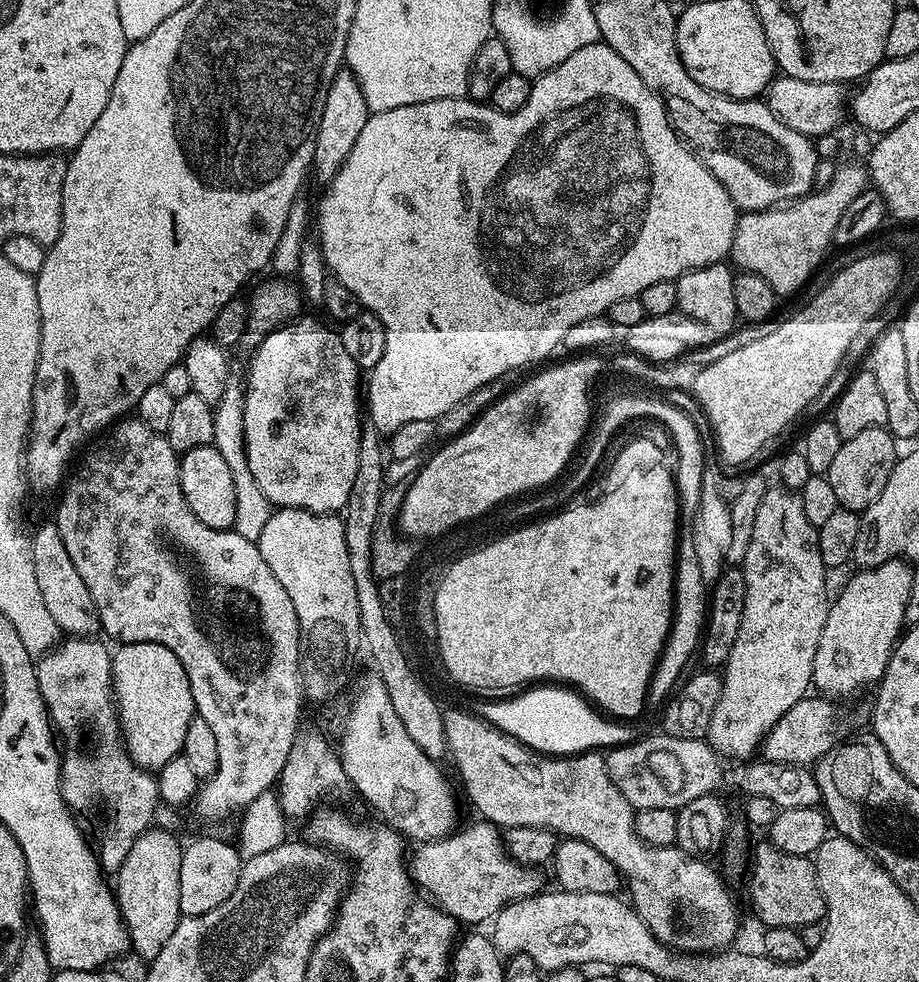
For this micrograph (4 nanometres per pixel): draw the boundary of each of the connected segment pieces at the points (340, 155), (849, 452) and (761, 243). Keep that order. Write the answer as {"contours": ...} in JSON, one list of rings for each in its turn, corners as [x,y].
{"contours":[[[[347,66],[341,67],[334,82],[330,82],[330,90],[326,90],[326,106],[322,106],[322,122],[318,122],[312,155],[310,172],[320,186],[327,186],[338,174],[342,162],[350,158],[350,150],[354,150],[354,142],[358,142],[358,134],[362,134],[362,126],[366,126],[369,115],[366,94],[362,94],[358,78]]],[[[884,426],[867,428],[862,430],[862,434],[854,434],[854,438],[845,440],[826,473],[830,487],[834,490],[834,498],[838,498],[840,507],[863,514],[874,502],[874,498],[882,494],[898,459],[896,447],[896,437],[891,436]]],[[[863,163],[848,164],[845,168],[843,165],[837,167],[830,186],[816,188],[807,196],[801,196],[799,200],[783,206],[737,215],[730,253],[731,263],[737,269],[758,274],[758,278],[766,278],[777,297],[795,296],[829,255],[834,244],[838,218],[842,218],[846,206],[850,206],[850,202],[854,202],[858,194],[865,192],[869,184],[870,177]]]]}

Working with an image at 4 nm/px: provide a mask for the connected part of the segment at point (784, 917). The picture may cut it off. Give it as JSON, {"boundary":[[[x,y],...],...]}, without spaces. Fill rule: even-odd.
{"boundary":[[[771,842],[755,845],[750,856],[750,867],[746,873],[748,880],[748,900],[752,903],[752,912],[764,923],[765,929],[795,928],[797,930],[808,924],[819,924],[824,919],[826,905],[824,895],[818,886],[815,863],[807,856],[786,854],[786,850],[778,850]]]}

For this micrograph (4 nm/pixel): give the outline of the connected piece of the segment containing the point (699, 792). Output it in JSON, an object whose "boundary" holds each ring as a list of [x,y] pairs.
{"boundary":[[[665,732],[646,737],[617,745],[605,755],[611,781],[635,811],[670,809],[677,812],[696,798],[722,790],[769,798],[780,810],[815,808],[821,803],[815,773],[805,765],[769,760],[735,762],[716,752],[705,739],[674,738]]]}

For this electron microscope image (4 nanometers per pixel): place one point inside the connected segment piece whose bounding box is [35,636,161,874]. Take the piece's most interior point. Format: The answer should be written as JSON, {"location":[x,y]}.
{"location":[102,784]}

